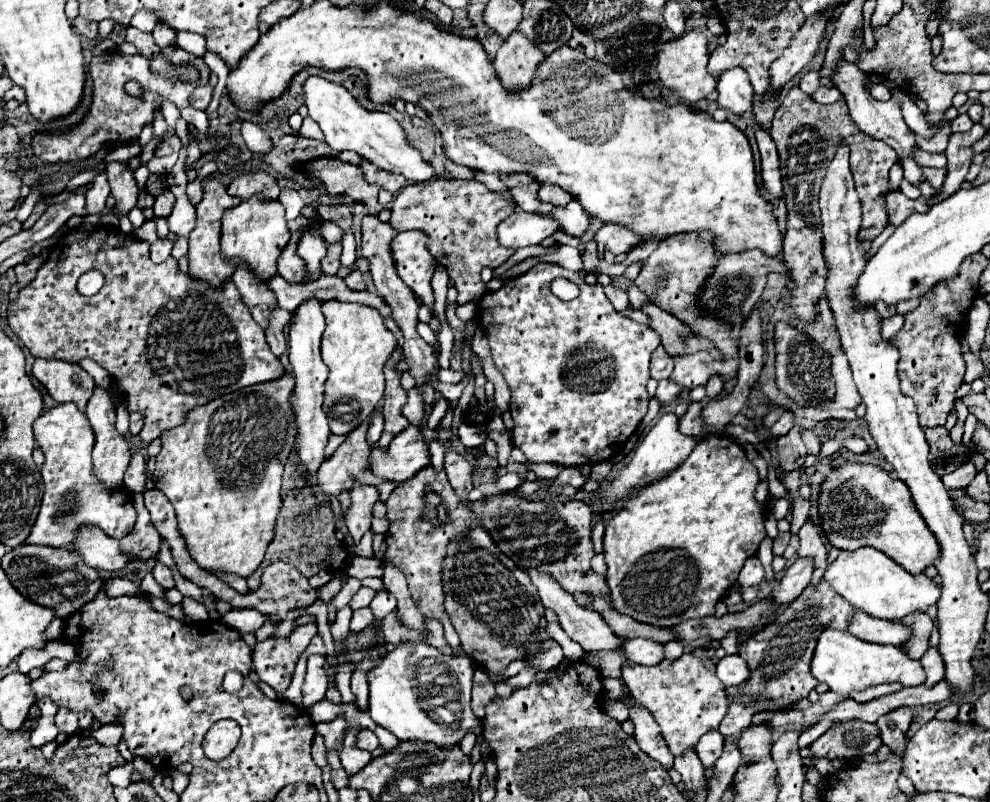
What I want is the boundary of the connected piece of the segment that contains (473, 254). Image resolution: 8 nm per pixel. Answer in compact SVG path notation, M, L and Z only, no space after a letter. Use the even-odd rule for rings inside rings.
M435 178L427 182L407 184L393 200L389 224L397 232L417 228L429 236L429 252L449 272L449 278L457 286L457 304L465 304L475 302L479 296L483 296L483 282L479 276L481 270L485 266L497 268L513 254L511 248L503 248L495 240L495 228L499 220L505 220L511 212L515 212L511 198L499 196L481 182Z

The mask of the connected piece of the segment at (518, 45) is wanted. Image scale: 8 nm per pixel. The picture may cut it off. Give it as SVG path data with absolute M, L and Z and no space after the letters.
M513 32L497 50L493 68L505 88L523 92L533 86L535 72L543 60L545 54L539 52L539 48L535 48L527 36Z

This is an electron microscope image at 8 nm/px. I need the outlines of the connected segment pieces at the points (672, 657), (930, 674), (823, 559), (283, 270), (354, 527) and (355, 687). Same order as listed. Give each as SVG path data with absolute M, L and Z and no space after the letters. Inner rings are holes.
M671 640L671 642L663 644L663 656L665 656L669 662L675 662L681 654L683 654L683 644L681 644L681 642Z
M929 648L923 656L921 656L921 666L925 672L925 682L923 686L935 686L937 682L943 680L943 658L939 656L937 648Z
M811 518L801 526L799 538L801 538L801 546L799 546L797 554L799 556L813 556L815 566L825 568L827 566L827 548L823 544L823 538L819 534L817 524Z
M291 238L289 244L283 248L279 260L277 260L277 272L287 282L303 280L303 262L297 258L296 248L295 240Z
M359 484L359 488L353 488L351 492L351 506L345 512L345 526L349 534L353 536L353 544L357 546L363 534L371 528L373 520L373 504L377 502L379 494L375 486Z
M361 660L357 670L351 676L351 690L355 694L355 706L359 710L367 710L367 678L365 678L365 672L367 672L367 664L363 664L363 660Z

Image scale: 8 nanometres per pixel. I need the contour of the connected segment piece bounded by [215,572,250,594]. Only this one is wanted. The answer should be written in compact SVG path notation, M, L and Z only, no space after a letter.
M217 573L215 574L220 580L229 584L232 588L237 590L239 593L245 594L250 589L247 585L246 579L231 573Z

